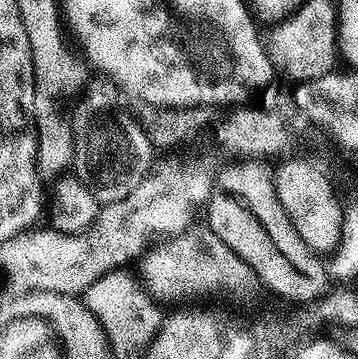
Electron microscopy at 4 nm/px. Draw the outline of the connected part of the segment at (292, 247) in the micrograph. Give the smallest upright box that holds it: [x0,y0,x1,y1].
[214,162,330,278]

